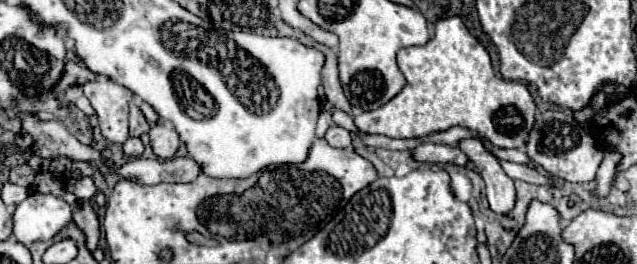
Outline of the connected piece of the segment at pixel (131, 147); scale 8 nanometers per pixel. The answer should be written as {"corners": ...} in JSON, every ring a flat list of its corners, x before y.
{"corners":[[129,138,129,140,123,144,123,152,125,152,127,156,131,156,131,158,139,158,139,156,143,154,143,150,145,150,145,146,143,146,141,138]]}

